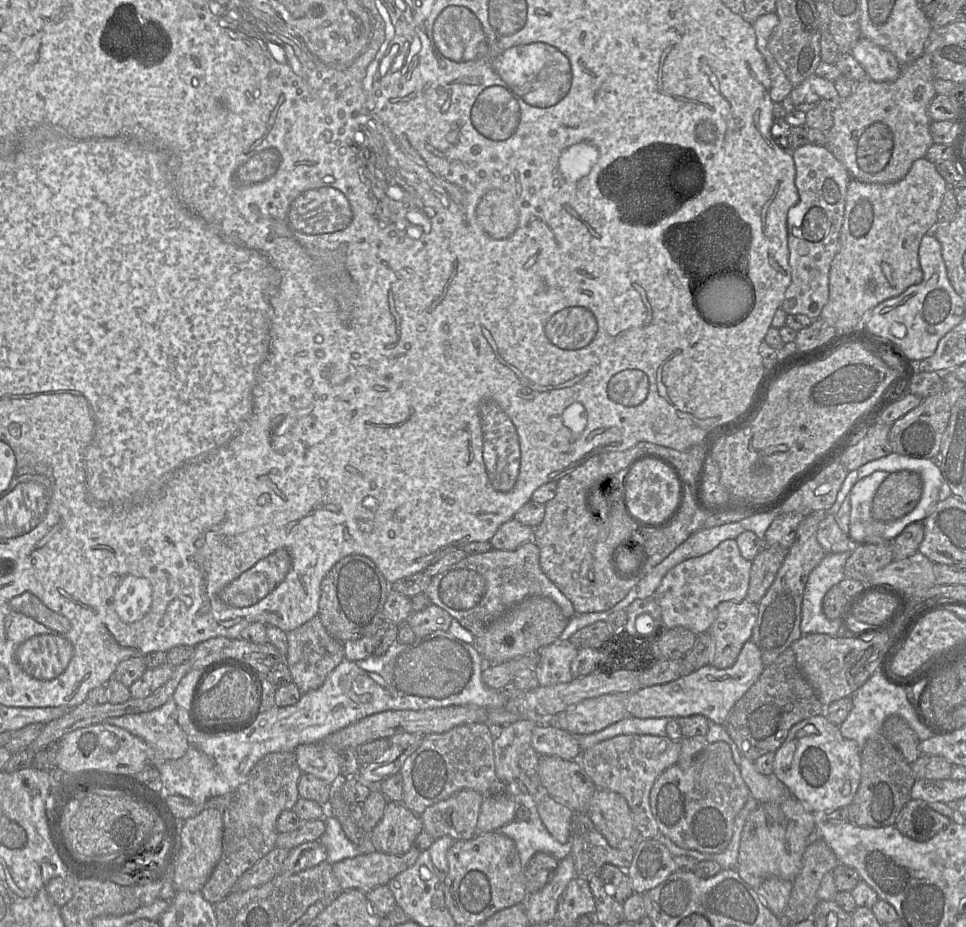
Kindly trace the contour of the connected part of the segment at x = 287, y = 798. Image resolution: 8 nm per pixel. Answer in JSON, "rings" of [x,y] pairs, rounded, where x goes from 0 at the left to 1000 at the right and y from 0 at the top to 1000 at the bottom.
{"rings":[[[304,811],[274,814],[260,830],[240,866],[231,875],[230,922],[208,963],[212,971],[224,975],[238,962],[247,946],[285,914],[289,901],[286,887],[293,875],[301,874],[310,862],[311,831]]]}

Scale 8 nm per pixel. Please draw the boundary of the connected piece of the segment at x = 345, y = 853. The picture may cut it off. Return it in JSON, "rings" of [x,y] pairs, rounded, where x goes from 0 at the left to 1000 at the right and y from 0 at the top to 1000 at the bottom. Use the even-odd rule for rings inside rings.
{"rings":[[[339,879],[334,882],[337,894],[328,907],[335,914],[339,920],[337,929],[343,933],[357,927],[369,924],[375,920],[386,918],[382,901],[378,901],[378,913],[370,913],[358,903],[348,881]]]}

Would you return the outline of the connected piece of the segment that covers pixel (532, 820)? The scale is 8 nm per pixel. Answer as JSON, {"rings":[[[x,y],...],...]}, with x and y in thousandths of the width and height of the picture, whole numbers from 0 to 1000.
{"rings":[[[554,865],[549,868],[548,875],[546,886],[530,885],[516,895],[532,907],[541,937],[556,919],[565,919],[578,929],[588,923],[591,920],[591,904],[584,910],[575,906],[562,890]]]}

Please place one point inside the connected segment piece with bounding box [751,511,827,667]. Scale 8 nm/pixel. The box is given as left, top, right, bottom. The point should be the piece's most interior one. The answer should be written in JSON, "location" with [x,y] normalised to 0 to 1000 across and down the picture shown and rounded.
{"location":[805,675]}

